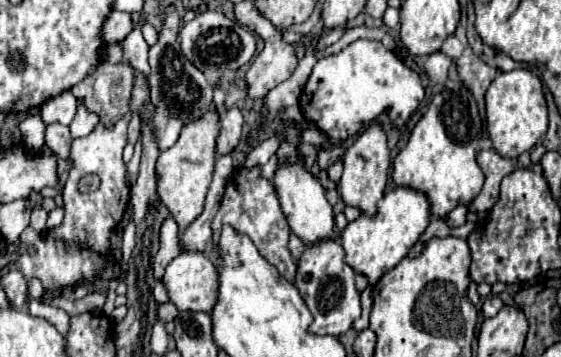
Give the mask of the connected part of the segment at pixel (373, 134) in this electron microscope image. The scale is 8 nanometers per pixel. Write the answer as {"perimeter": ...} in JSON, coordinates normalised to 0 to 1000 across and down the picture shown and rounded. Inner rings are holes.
{"perimeter":[[[663,347],[656,353],[638,387],[635,398],[617,420],[613,443],[613,482],[610,499],[602,510],[602,538],[613,560],[617,577],[631,577],[649,599],[670,599],[670,571],[674,560],[684,549],[684,521],[692,504],[692,465],[695,465],[695,426],[688,409],[688,375],[681,364],[681,353]]]}

